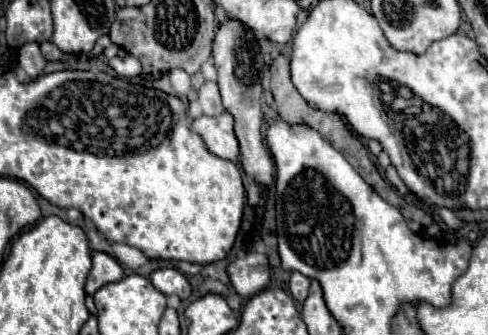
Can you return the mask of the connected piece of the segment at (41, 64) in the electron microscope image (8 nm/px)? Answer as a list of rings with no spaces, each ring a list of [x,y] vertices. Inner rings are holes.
[[[26,43],[20,47],[18,51],[18,65],[34,79],[42,73],[42,69],[46,67],[46,59],[40,51],[40,45],[38,43]]]

